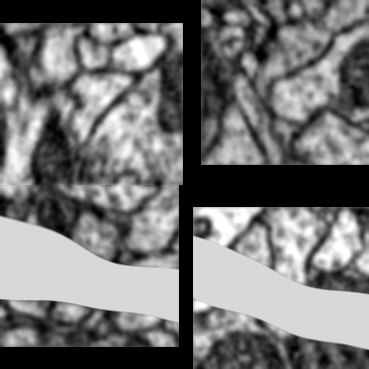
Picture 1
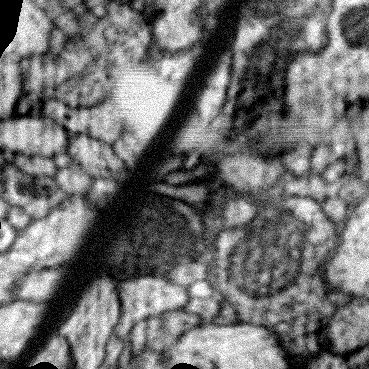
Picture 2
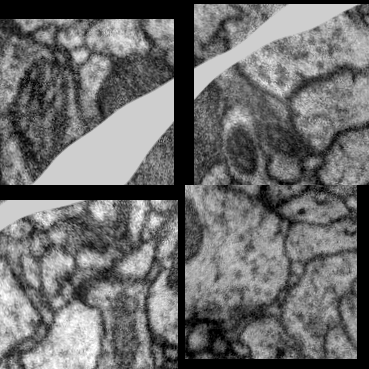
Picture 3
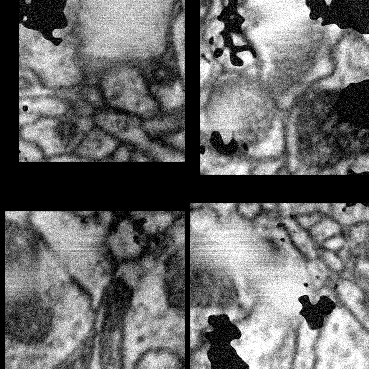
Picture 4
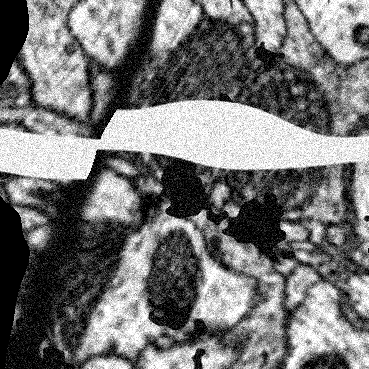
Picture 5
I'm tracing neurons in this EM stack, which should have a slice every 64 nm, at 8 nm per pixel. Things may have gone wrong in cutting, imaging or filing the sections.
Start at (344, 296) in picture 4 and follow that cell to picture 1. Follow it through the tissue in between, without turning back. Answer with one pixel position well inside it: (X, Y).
(211, 125)

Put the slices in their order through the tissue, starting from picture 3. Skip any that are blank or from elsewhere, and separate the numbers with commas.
3, 2, 5, 1, 4

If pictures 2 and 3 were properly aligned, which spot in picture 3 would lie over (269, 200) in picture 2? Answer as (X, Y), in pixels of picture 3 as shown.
(82, 230)

